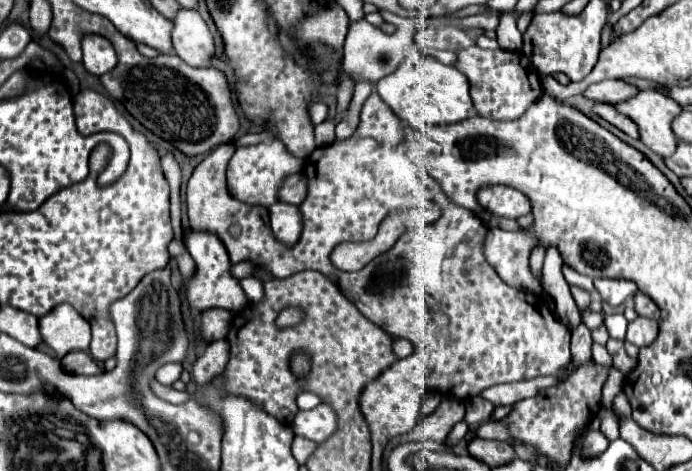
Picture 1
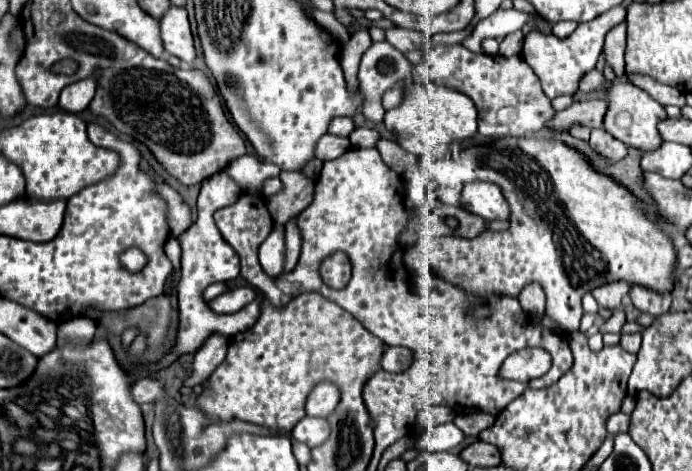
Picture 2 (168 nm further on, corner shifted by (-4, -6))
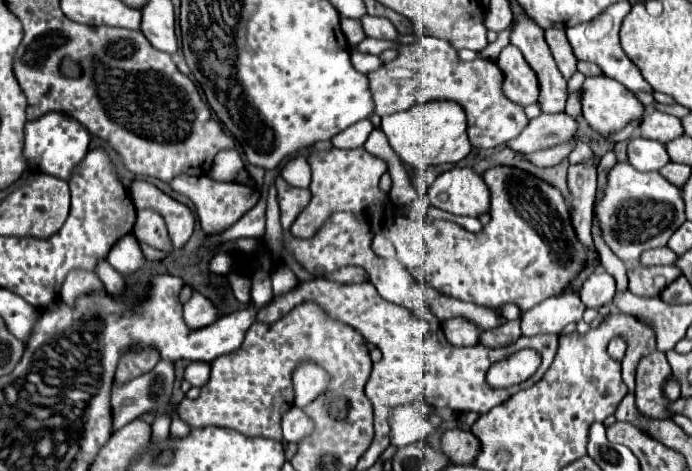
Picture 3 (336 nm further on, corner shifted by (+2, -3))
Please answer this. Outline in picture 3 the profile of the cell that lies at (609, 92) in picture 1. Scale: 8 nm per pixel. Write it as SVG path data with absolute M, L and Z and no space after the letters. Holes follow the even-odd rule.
M564 112L552 114L552 116L540 114L538 118L530 120L528 126L514 140L506 142L506 146L520 154L544 150L544 148L574 140L576 126L578 126L576 120Z

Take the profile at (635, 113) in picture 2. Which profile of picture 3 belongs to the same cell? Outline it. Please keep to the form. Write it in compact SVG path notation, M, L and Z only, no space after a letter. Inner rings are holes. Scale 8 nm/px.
M604 74L590 76L584 80L584 84L580 88L580 104L582 104L582 116L586 118L590 128L594 128L598 134L610 134L610 132L622 130L628 122L632 122L644 114L644 106L634 96L634 92L626 90L620 82L604 76Z

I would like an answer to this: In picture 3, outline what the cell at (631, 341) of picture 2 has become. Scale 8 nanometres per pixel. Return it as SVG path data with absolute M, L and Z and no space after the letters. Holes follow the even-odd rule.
M618 336L618 338L614 338L614 340L610 340L610 344L608 344L608 354L614 358L614 360L622 360L622 356L624 356L624 352L626 352L626 342Z

